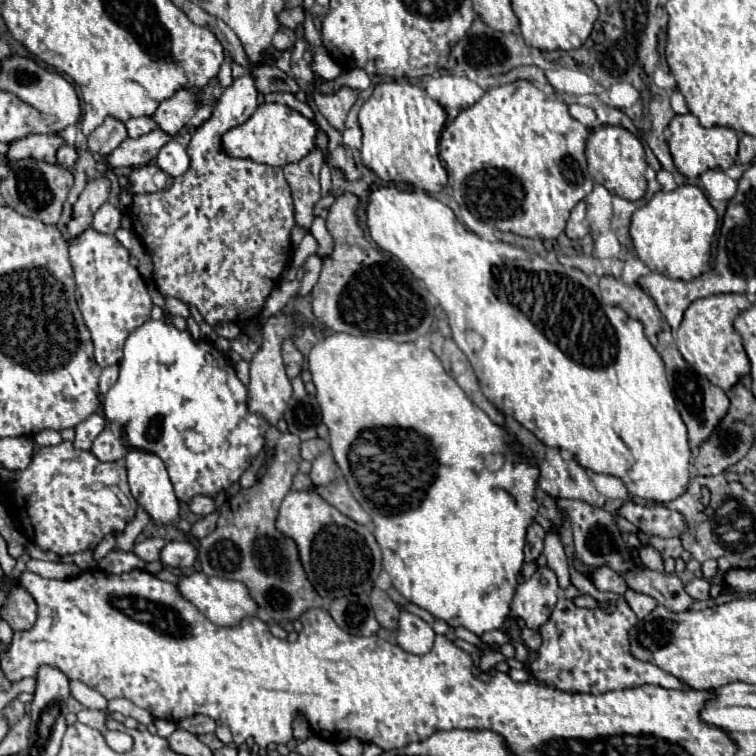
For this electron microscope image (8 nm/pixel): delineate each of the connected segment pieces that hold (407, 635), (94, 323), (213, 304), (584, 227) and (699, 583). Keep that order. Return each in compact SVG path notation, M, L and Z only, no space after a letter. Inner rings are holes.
M401 612L397 642L403 650L407 650L411 654L419 654L419 656L427 654L433 646L433 638L435 638L435 632L425 620L421 620L415 614Z
M89 228L75 242L69 244L69 256L77 282L77 306L83 314L85 326L91 332L95 362L101 368L119 364L127 336L143 326L153 310L153 302L147 294L145 282L139 276L137 268L129 264L129 252L113 234L99 234Z
M245 74L243 78L237 78L233 80L233 84L229 88L223 90L213 114L209 120L205 120L197 132L193 134L189 146L187 146L187 154L191 158L191 166L189 170L183 174L183 176L177 176L173 178L173 184L171 188L167 190L159 190L159 192L153 192L153 194L135 194L133 196L133 204L129 208L129 216L131 216L131 222L133 222L133 232L137 234L137 238L143 242L147 254L151 256L153 260L153 280L157 284L157 290L161 292L161 296L165 298L177 298L189 306L195 306L201 316L205 318L207 324L215 326L215 324L221 324L221 322L235 322L235 324L247 324L249 320L257 318L265 306L265 300L269 298L269 294L273 292L273 288L277 286L279 278L281 278L281 272L283 268L287 266L289 262L289 250L291 250L291 230L295 226L295 220L293 220L293 200L291 200L291 192L289 192L289 186L283 178L283 170L281 168L273 168L273 166L267 166L267 164L257 164L253 162L251 158L233 158L229 154L223 152L223 146L221 146L221 138L225 132L229 132L231 128L243 124L245 120L249 120L249 116L255 112L257 108L257 88L255 88L255 80L251 74Z
M579 202L573 210L571 210L571 216L567 220L567 228L565 228L565 234L571 238L571 240L579 240L583 238L585 234L589 234L589 222L587 222L587 206L585 202Z
M693 578L693 580L685 586L685 590L687 590L687 594L689 594L691 598L695 598L695 600L711 600L711 594L709 594L711 584L709 584L705 578Z

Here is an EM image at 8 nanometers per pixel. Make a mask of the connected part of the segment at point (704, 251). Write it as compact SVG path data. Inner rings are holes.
M683 184L675 188L673 192L657 192L645 206L635 210L631 216L631 240L633 240L634 251L639 260L643 260L649 270L667 274L669 278L679 278L679 280L693 280L699 274L703 274L709 266L709 254L711 254L711 240L717 230L717 214L711 208L709 200L705 194L691 184Z

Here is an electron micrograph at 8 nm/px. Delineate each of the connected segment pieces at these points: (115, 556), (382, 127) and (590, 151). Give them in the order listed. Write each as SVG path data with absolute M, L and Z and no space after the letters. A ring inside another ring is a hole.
M111 550L101 562L99 568L105 572L113 572L113 574L123 574L129 572L133 568L145 568L145 562L139 560L133 552L119 552L119 550Z
M381 82L359 110L363 130L361 160L383 182L405 182L429 194L447 184L447 172L439 160L439 136L445 126L445 110L427 92L409 82Z
M599 126L591 130L585 146L585 156L591 176L597 184L607 186L607 190L625 200L639 200L645 196L647 190L645 150L643 144L629 130L625 130L623 126Z

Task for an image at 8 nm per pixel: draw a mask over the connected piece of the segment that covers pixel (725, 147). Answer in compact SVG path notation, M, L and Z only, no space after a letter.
M683 114L683 116L675 116L671 120L669 132L671 132L669 150L671 150L673 162L675 162L677 170L685 176L699 176L699 174L703 174L705 170L711 170L711 168L727 170L737 160L739 136L733 128L723 128L723 126L705 128L705 126L699 124L699 120L693 114Z

